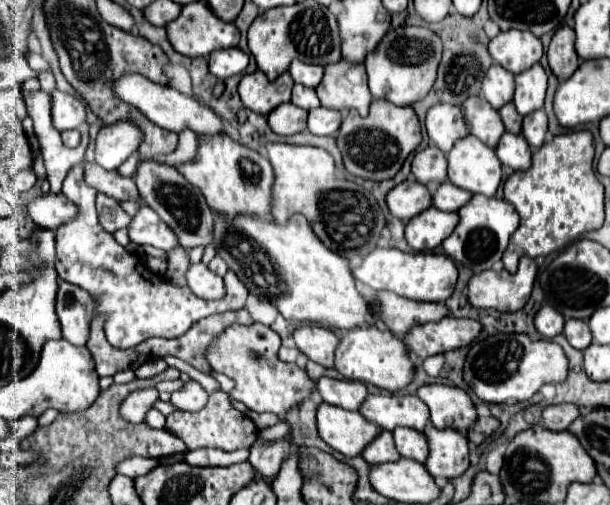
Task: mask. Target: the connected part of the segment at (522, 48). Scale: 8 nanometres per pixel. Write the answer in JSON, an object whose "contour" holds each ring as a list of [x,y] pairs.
{"contour":[[[522,30],[500,32],[494,40],[490,40],[488,50],[492,58],[512,74],[528,70],[544,54],[542,42],[532,32]]]}

